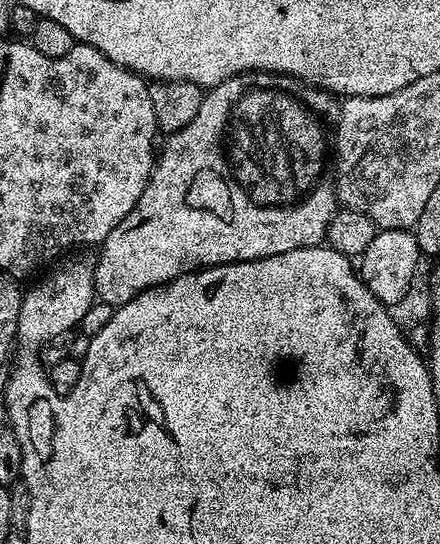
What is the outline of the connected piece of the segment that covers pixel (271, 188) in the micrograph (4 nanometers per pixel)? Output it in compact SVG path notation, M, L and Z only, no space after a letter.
M249 72L235 74L222 84L212 86L202 100L202 108L198 108L198 116L186 124L177 134L167 135L164 151L159 151L152 167L142 196L138 196L138 204L130 208L130 212L106 236L99 247L100 258L95 259L95 293L99 301L109 302L109 307L115 308L134 300L144 290L151 286L161 286L180 278L183 274L191 274L209 266L227 266L229 262L257 262L260 258L278 256L286 252L294 252L303 246L319 246L327 239L328 225L336 215L338 203L336 200L336 183L333 171L330 169L330 138L324 135L324 126L316 122L316 114L296 94L283 90L277 79L267 72Z

